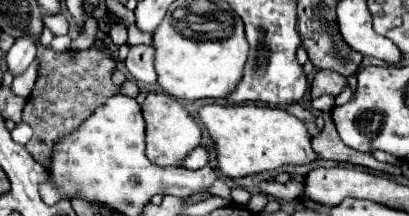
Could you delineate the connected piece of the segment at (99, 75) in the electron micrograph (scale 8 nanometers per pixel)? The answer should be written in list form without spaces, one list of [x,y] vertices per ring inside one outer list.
[[[95,41],[95,45],[85,51],[55,53],[49,47],[39,47],[37,63],[39,77],[23,109],[23,121],[33,127],[33,137],[25,147],[43,167],[49,167],[51,163],[51,149],[55,141],[65,133],[77,129],[77,125],[81,125],[99,105],[103,105],[103,101],[113,97],[113,93],[123,93],[131,97],[137,97],[139,93],[139,87],[133,81],[127,81],[123,87],[113,85],[111,69],[115,67],[115,59],[111,57],[111,51],[103,41]]]

